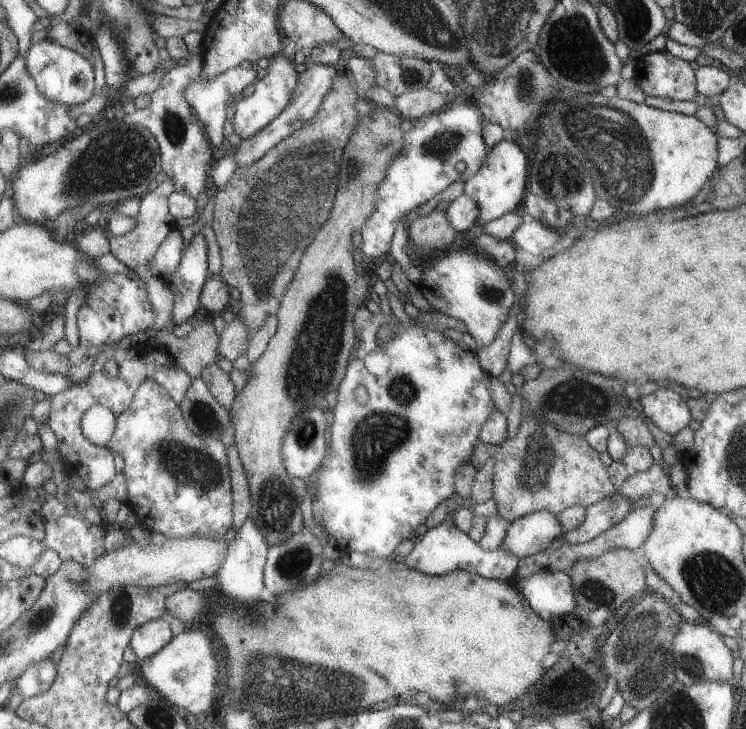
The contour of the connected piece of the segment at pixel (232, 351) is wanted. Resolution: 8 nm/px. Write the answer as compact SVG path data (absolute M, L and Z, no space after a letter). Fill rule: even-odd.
M237 313L234 320L225 325L224 331L220 334L218 341L220 358L233 361L240 356L247 355L250 338L250 331L245 327L245 324L242 324L239 313Z

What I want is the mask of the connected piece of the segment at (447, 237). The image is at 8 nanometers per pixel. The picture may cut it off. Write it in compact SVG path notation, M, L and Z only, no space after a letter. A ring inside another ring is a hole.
M433 210L426 216L418 216L410 223L407 234L410 235L411 244L425 255L430 252L445 252L447 245L457 235L447 223L443 210Z

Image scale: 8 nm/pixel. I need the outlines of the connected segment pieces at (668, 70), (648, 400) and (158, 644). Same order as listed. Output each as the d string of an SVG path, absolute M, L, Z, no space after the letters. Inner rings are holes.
M666 50L640 55L632 78L646 96L694 101L697 94L689 62L671 56Z
M660 387L648 396L638 399L643 410L643 415L655 425L661 432L673 437L685 426L688 426L690 418L686 399L679 394Z
M162 617L147 622L135 632L130 647L137 657L137 662L154 658L155 654L161 653L163 648L173 641L173 632L169 625L169 617Z

